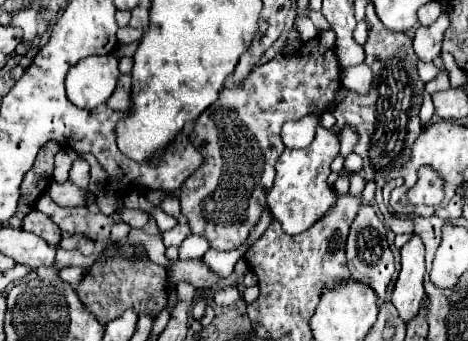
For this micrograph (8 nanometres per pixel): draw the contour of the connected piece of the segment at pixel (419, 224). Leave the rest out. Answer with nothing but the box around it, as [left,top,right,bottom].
[413,216,447,268]

